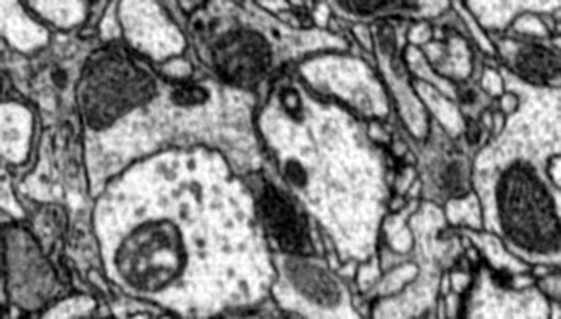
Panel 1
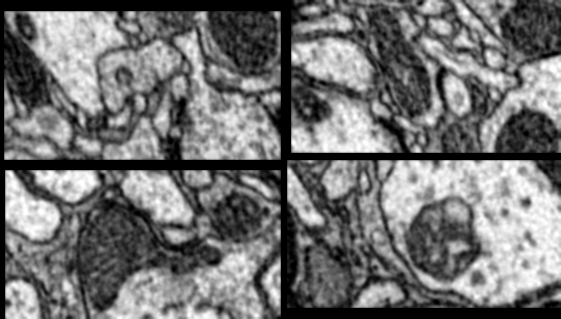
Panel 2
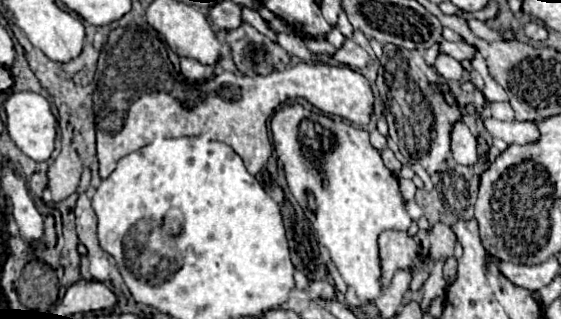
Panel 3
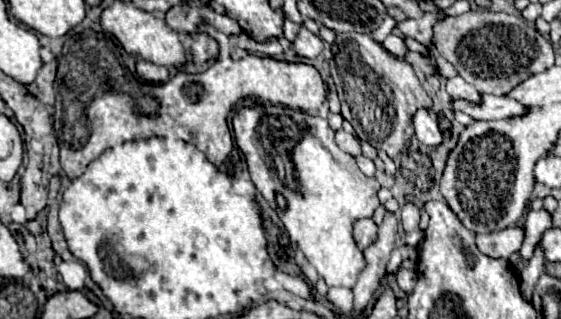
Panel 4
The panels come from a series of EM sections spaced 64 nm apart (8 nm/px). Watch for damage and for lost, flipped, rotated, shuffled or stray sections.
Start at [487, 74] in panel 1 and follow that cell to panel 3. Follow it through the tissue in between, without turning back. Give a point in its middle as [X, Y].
[502, 112]

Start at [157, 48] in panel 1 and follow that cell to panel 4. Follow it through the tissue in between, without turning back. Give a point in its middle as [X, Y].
[141, 33]

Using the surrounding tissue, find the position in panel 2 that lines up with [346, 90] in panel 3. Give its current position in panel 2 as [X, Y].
[337, 62]

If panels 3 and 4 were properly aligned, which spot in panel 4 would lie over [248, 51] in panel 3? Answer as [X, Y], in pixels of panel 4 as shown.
[200, 47]

